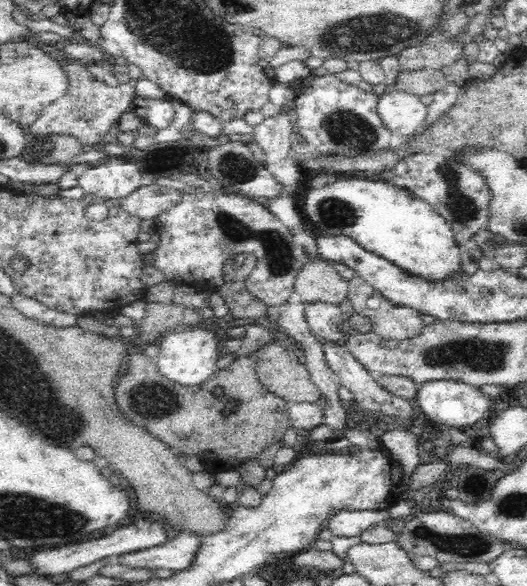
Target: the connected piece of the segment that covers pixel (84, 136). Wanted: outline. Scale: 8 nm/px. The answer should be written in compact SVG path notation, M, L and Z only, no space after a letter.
M65 61L64 72L68 74L68 94L52 102L44 108L44 112L28 126L29 136L41 134L74 135L83 145L94 146L100 143L104 135L116 126L117 120L123 112L132 109L132 97L135 92L133 81L120 84L116 88L108 87L105 82L99 82L86 70L85 63Z

